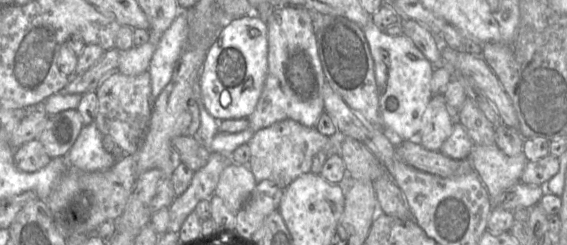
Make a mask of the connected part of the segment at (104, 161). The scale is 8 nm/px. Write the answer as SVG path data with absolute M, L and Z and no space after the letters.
M95 121L84 125L67 154L71 166L82 171L98 171L114 165L117 158L103 148L103 137Z

